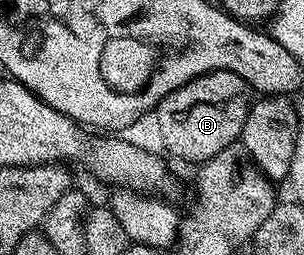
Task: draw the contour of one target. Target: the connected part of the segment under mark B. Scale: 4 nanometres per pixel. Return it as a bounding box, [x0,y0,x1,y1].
[154,71,254,165]

